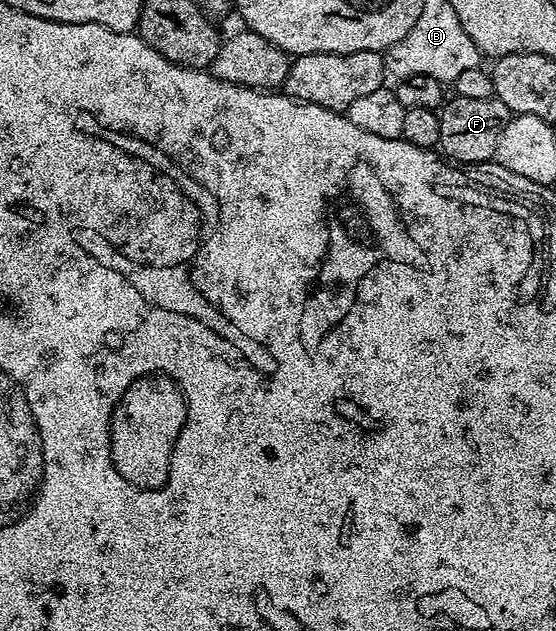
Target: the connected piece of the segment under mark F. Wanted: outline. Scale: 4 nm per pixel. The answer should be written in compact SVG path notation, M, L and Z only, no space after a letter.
M453 95L439 109L438 115L440 118L439 151L456 164L486 164L495 157L498 138L502 138L502 130L506 130L514 114L508 109L506 102L496 99L495 96L462 98Z

